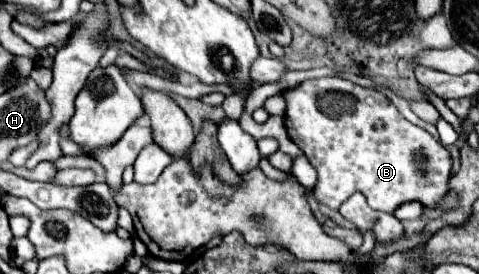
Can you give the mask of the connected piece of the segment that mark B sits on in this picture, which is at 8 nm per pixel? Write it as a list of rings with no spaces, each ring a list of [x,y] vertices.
[[[322,77],[296,85],[286,91],[284,97],[288,105],[284,125],[288,129],[288,137],[304,151],[310,165],[318,171],[314,197],[320,205],[340,209],[354,191],[362,191],[370,207],[384,213],[394,213],[396,207],[408,201],[420,201],[428,209],[436,209],[444,203],[452,173],[452,157],[448,149],[426,129],[404,119],[382,91],[360,87],[342,77]]]

